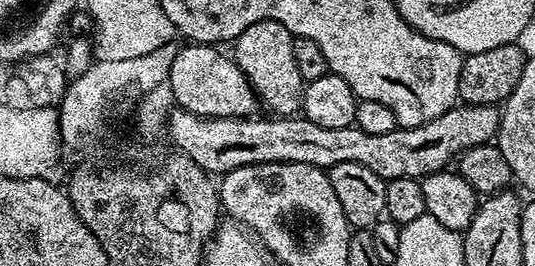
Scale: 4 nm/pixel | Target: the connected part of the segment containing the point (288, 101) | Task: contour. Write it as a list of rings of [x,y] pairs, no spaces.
[[[264,19],[247,25],[231,47],[232,58],[236,59],[239,69],[252,85],[260,106],[277,117],[293,117],[301,109],[303,84],[291,50],[294,38],[279,21]]]

